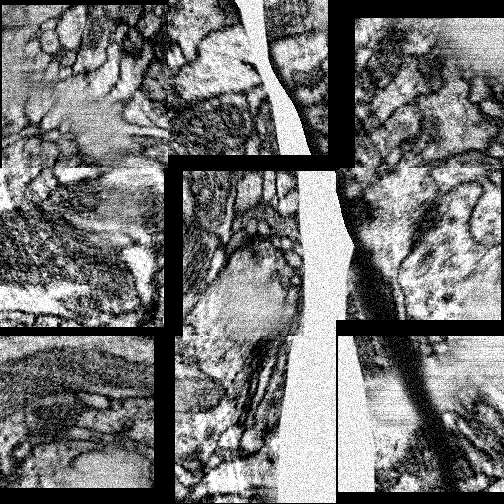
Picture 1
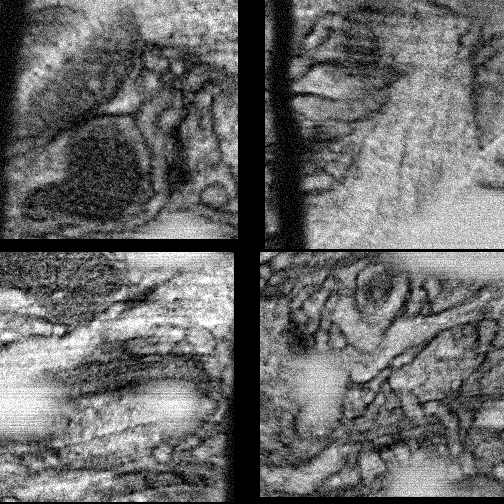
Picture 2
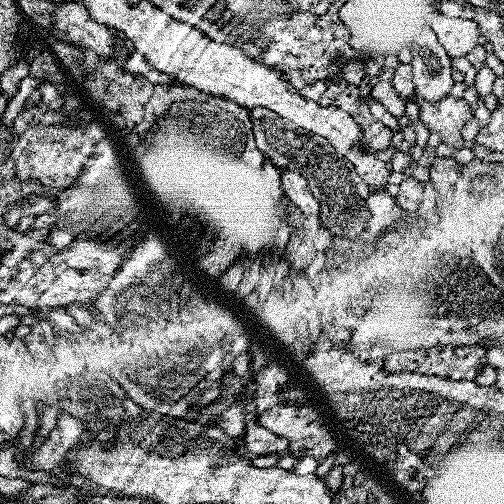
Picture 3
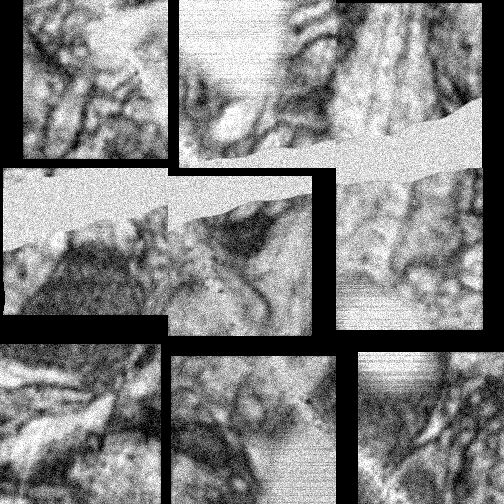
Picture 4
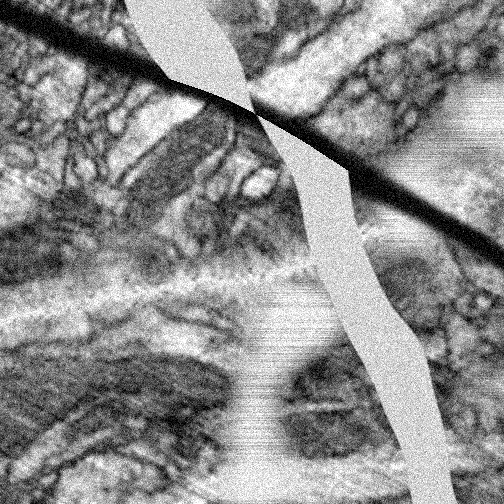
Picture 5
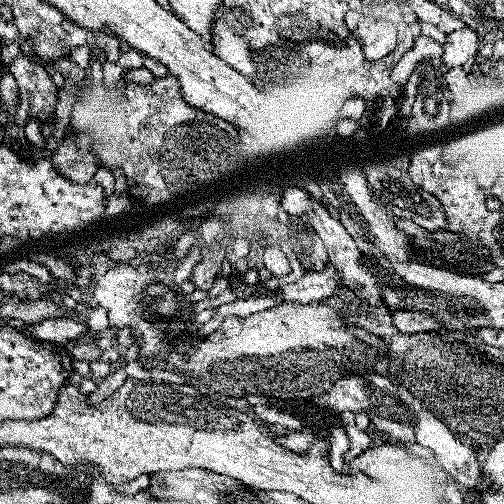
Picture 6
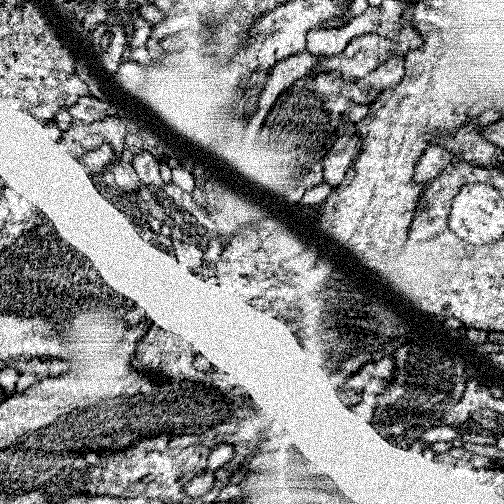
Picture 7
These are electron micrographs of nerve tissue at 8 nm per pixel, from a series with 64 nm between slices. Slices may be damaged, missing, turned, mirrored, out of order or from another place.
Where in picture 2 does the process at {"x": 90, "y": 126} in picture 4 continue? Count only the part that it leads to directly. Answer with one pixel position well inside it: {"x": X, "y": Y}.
{"x": 353, "y": 407}

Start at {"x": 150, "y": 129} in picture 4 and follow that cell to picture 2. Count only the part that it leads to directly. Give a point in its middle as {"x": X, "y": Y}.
{"x": 390, "y": 414}

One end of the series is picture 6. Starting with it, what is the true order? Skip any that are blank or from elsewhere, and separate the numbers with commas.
6, 5, 3, 1, 7, 2, 4

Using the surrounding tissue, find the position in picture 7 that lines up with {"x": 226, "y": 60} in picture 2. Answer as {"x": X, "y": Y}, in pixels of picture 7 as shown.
{"x": 500, "y": 325}

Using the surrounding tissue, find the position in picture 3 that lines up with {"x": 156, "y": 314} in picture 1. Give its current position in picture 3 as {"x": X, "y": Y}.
{"x": 311, "y": 330}

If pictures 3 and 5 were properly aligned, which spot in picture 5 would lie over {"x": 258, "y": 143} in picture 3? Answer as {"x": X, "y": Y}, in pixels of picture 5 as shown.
{"x": 232, "y": 136}

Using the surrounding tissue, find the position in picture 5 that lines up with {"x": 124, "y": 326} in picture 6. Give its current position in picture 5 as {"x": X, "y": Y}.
{"x": 420, "y": 327}

